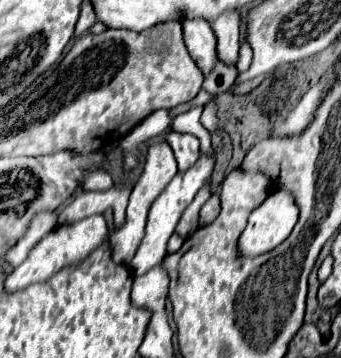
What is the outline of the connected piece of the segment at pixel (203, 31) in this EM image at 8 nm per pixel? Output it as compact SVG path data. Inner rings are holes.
M185 20L183 22L183 38L187 50L195 64L201 68L203 76L209 76L213 64L217 64L217 38L213 36L213 28L207 20Z

